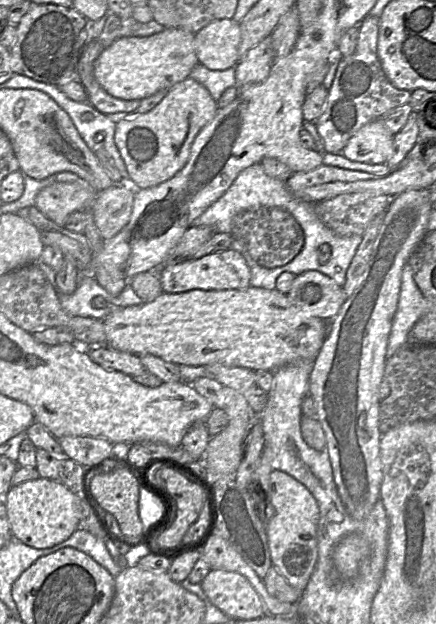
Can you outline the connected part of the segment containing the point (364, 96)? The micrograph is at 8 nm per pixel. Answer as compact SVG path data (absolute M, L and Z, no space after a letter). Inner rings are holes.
M367 16L358 26L355 52L340 59L335 77L328 89L322 115L314 122L324 144L324 153L341 153L348 141L364 125L377 120L389 110L409 104L411 92L391 84L380 64L377 52L379 18Z

